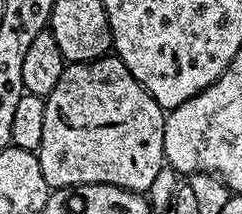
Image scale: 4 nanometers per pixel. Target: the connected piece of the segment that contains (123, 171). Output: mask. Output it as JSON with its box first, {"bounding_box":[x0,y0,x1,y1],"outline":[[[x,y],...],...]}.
{"bounding_box":[37,56,167,192],"outline":[[[116,56],[97,58],[91,62],[72,62],[60,76],[56,88],[46,97],[44,136],[37,148],[40,172],[55,190],[69,186],[108,184],[135,192],[149,192],[156,176],[164,169],[164,124],[167,111],[128,72]]]}

